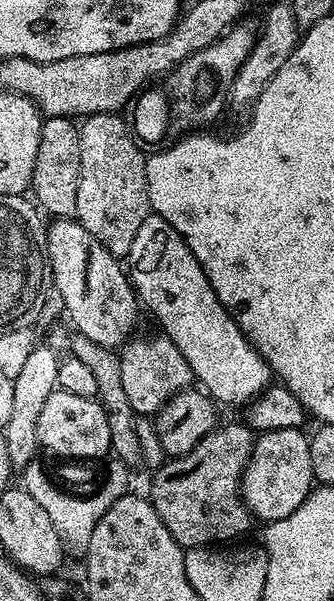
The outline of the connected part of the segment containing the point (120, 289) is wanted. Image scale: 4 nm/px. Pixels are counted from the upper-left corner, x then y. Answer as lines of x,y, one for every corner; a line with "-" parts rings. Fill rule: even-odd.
56,218
55,220
49,221
46,226
48,232
48,240
46,243
46,262
50,267
50,278
56,281
56,290
60,293
60,298
64,301
64,306
68,309
68,318
70,321
76,325
74,328
76,334
81,334
86,336
90,340
94,340
94,344
99,346
106,346
109,348
120,348
123,347
124,343
128,341
129,338
133,337
134,331
132,330
136,326
136,306
138,310
138,299
136,296
135,289
130,281
129,275
126,273
125,267
122,265
121,259
115,258
107,248
102,245
98,240
94,240
86,232
86,228
82,223
76,221
73,218

